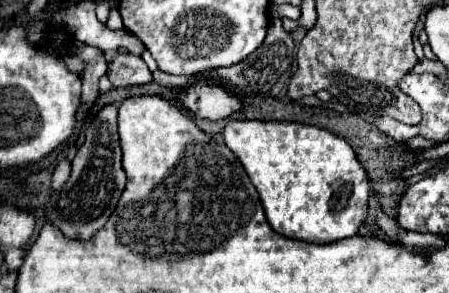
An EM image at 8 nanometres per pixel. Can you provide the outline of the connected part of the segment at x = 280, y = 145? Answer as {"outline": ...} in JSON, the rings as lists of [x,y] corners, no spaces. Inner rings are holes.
{"outline":[[[232,120],[222,136],[240,158],[260,194],[266,218],[278,234],[326,244],[358,232],[368,214],[370,182],[344,138],[312,124],[262,120]]]}

